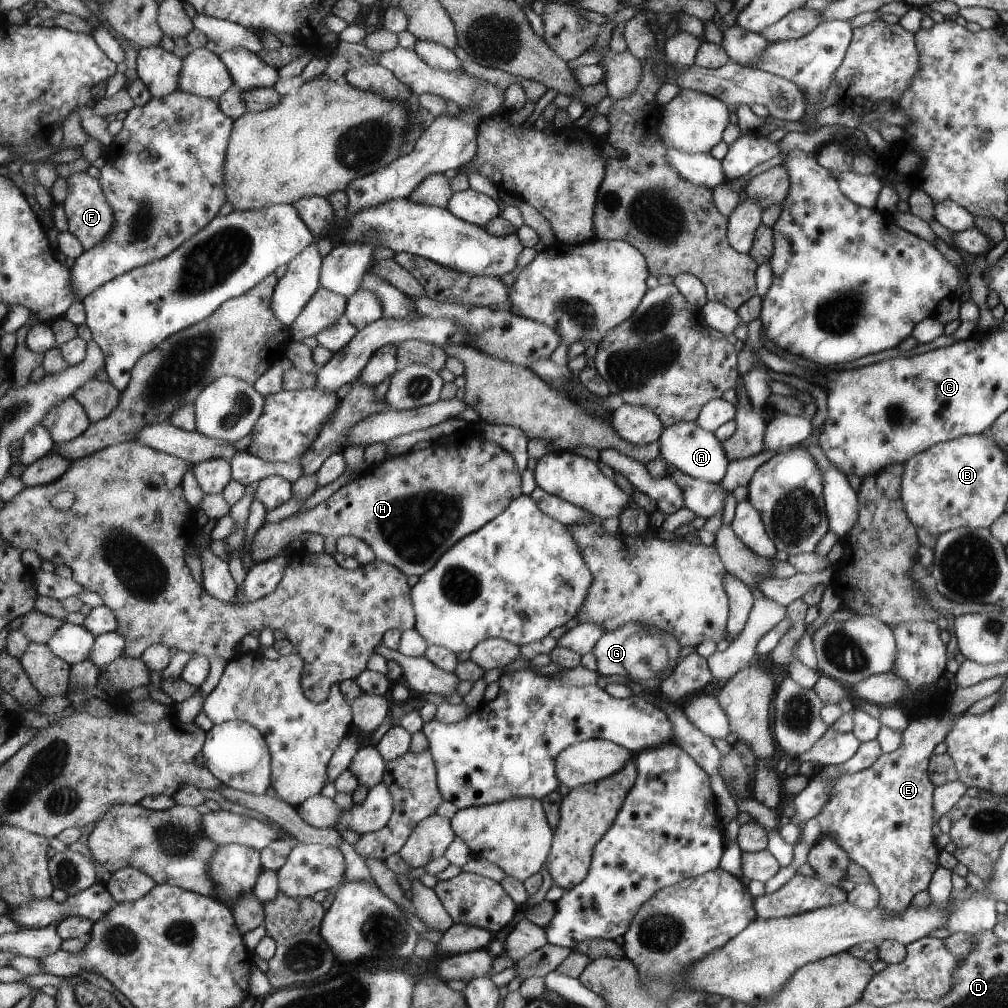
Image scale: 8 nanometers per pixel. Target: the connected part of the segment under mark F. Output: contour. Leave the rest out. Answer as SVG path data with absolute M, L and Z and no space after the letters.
M84 171L67 178L69 192L64 202L70 220L70 231L75 233L84 244L86 251L97 246L109 233L115 222L115 211L106 197L101 181L87 176Z

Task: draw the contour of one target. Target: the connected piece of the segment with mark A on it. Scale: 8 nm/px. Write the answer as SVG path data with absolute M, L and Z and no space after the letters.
M681 421L664 427L664 432L656 441L661 458L683 474L708 483L718 483L725 476L729 460L720 441L713 433L701 430L695 421Z

